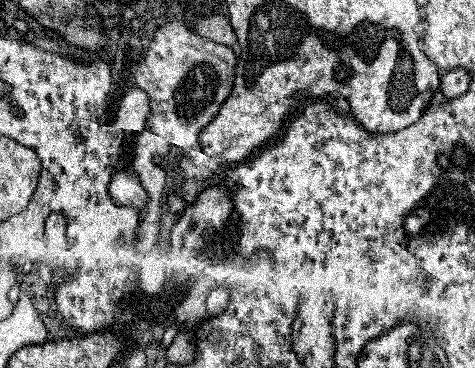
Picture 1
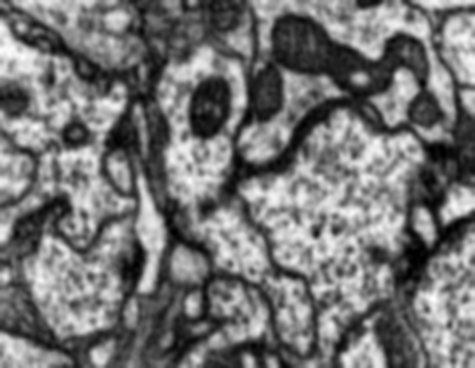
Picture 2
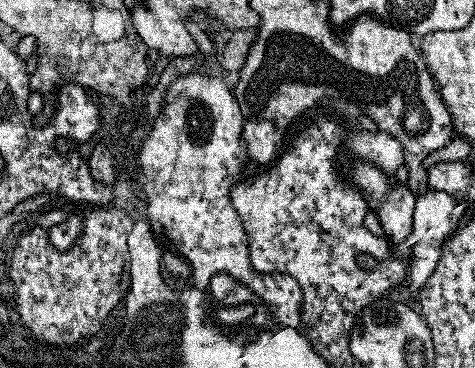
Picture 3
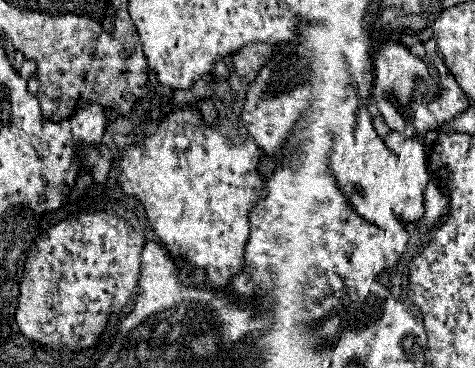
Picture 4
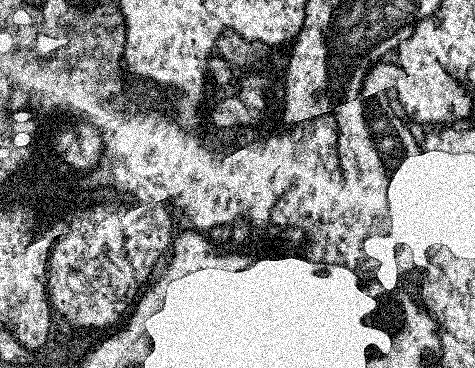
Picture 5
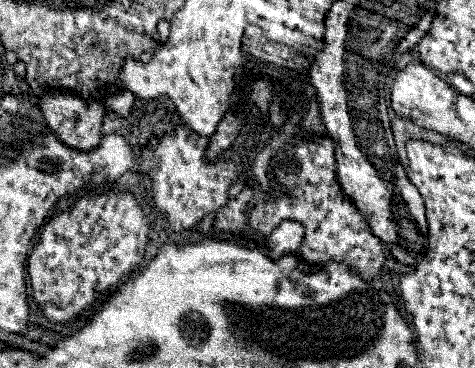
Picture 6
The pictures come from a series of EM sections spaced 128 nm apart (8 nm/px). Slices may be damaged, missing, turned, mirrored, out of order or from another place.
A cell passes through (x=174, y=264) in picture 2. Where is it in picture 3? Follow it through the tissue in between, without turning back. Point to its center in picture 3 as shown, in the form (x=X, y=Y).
(x=177, y=266)

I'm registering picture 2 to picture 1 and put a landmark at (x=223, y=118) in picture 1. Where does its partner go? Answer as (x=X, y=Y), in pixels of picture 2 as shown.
(x=247, y=125)

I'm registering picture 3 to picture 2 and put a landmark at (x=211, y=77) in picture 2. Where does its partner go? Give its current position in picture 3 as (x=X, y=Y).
(x=201, y=84)

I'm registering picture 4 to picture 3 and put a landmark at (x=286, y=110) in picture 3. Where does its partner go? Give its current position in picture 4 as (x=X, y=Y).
(x=293, y=120)

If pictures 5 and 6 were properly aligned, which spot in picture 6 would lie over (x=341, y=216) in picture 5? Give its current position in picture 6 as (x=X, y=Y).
(x=317, y=221)

